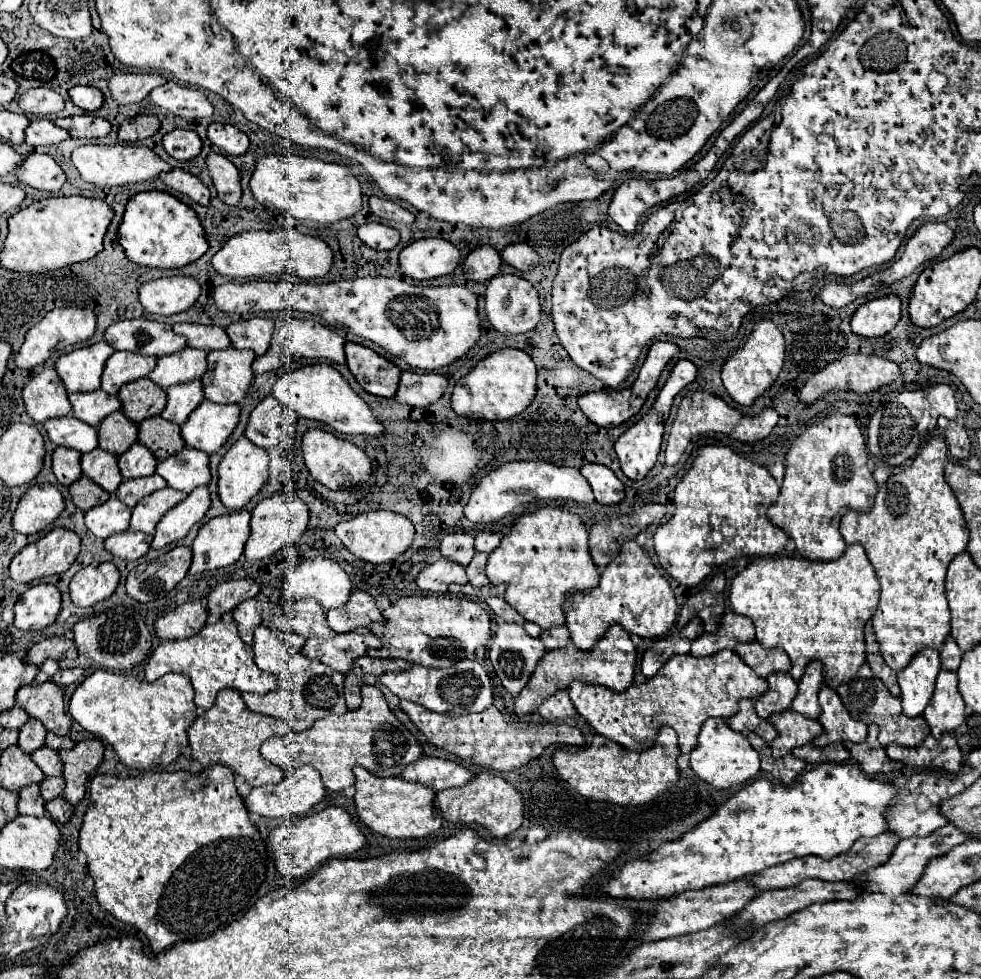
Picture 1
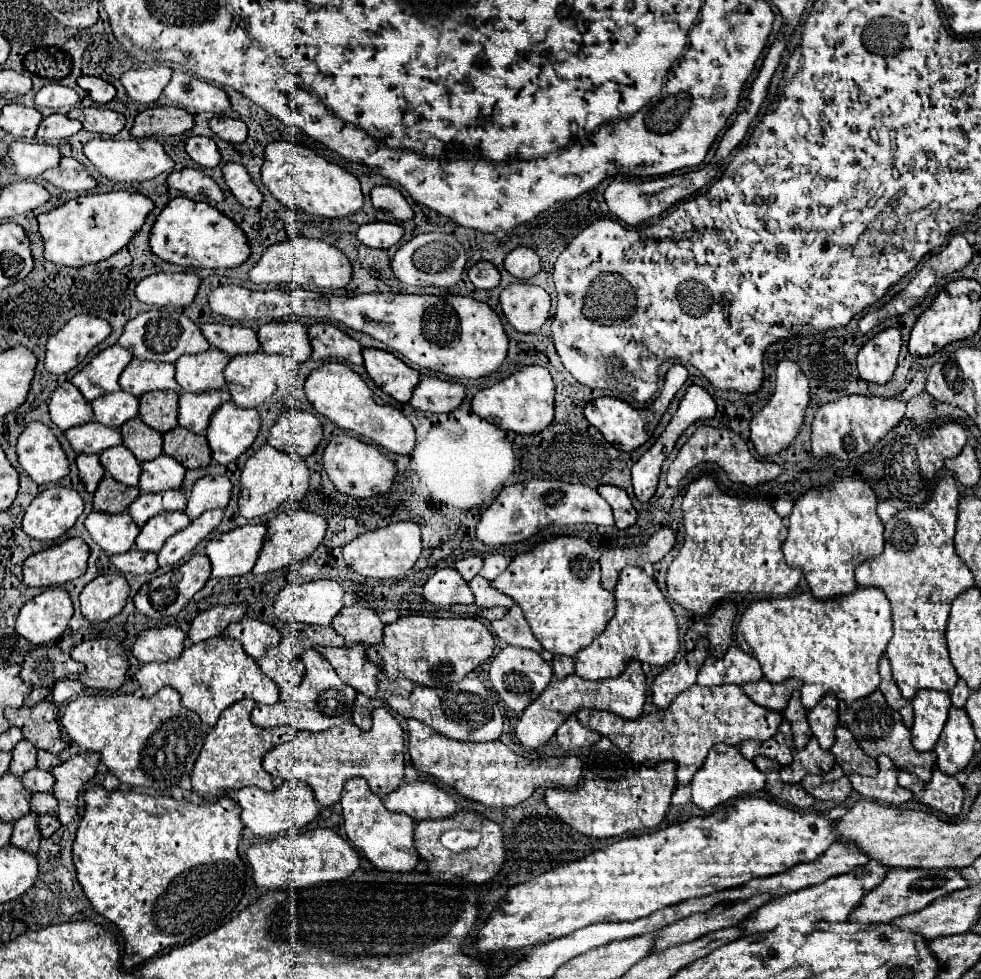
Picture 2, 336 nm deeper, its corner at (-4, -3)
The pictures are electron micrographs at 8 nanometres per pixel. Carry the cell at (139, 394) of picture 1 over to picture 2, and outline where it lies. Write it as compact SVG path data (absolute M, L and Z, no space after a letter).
M172 391L144 393L140 397L140 419L160 433L178 427L178 395Z

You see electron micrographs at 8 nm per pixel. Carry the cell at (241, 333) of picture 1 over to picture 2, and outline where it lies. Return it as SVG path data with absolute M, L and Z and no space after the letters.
M274 321L258 329L258 339L264 353L292 355L296 361L306 361L312 353L308 327L298 321Z

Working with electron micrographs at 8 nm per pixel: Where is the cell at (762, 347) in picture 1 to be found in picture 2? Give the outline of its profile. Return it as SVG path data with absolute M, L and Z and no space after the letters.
M780 361L776 369L776 391L772 399L760 409L760 413L756 413L756 417L750 423L750 429L752 429L750 439L760 457L780 453L792 445L792 441L796 439L804 423L808 403L810 403L810 389L808 389L806 375L794 361Z

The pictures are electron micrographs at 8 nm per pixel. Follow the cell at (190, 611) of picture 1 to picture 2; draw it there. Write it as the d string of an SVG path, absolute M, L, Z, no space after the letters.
M164 627L164 629L146 629L138 635L132 645L132 655L140 663L166 663L178 659L186 645L186 633L178 627Z

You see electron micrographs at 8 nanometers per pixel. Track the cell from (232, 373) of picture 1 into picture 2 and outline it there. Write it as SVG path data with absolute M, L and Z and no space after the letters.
M256 351L252 355L236 355L226 367L226 385L232 393L232 401L238 407L258 407L272 397L276 391L276 381L284 371L284 357L282 355L266 355Z

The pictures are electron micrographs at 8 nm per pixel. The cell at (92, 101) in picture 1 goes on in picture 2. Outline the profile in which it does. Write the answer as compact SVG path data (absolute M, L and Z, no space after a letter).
M80 77L78 79L78 85L84 89L84 91L88 91L88 95L96 101L96 103L108 103L108 101L112 101L114 99L114 95L116 95L116 89L114 89L114 85L110 85L108 81L104 81L104 79L100 79L100 77Z

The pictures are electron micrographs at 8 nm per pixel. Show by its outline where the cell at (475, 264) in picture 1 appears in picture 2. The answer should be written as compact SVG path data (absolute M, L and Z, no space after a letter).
M476 263L468 271L468 277L478 289L494 289L500 283L500 273L492 263Z

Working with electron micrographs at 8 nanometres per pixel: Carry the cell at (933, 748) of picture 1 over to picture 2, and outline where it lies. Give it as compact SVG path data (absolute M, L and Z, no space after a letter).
M934 769L932 781L924 787L908 787L908 771L898 771L898 783L904 789L910 789L914 795L914 801L932 807L948 817L956 817L962 809L964 791L958 785L958 781L950 775L942 775L942 771Z

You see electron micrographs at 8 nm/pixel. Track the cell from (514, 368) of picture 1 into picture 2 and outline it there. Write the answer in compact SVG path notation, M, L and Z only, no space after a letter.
M524 367L508 379L500 381L490 389L482 389L472 399L472 409L476 415L496 423L496 427L514 431L520 435L532 435L546 429L554 419L554 381L544 367Z

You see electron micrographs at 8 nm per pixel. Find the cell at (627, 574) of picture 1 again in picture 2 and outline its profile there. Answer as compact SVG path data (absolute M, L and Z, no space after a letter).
M626 567L614 589L616 615L602 635L598 635L576 657L576 675L588 681L602 681L618 677L626 663L640 661L654 667L664 667L674 661L678 653L678 623L672 607L664 599L656 581L638 567Z

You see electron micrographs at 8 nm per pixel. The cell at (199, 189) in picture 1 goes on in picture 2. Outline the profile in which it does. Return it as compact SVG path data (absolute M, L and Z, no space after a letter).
M182 169L168 175L168 185L186 195L204 195L210 201L224 201L222 189L200 169Z

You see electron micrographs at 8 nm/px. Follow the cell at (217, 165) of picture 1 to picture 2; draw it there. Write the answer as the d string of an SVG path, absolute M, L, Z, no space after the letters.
M228 163L222 167L224 171L224 181L230 187L232 195L244 205L244 207L260 207L262 203L262 193L260 189L252 183L248 171L240 163Z

